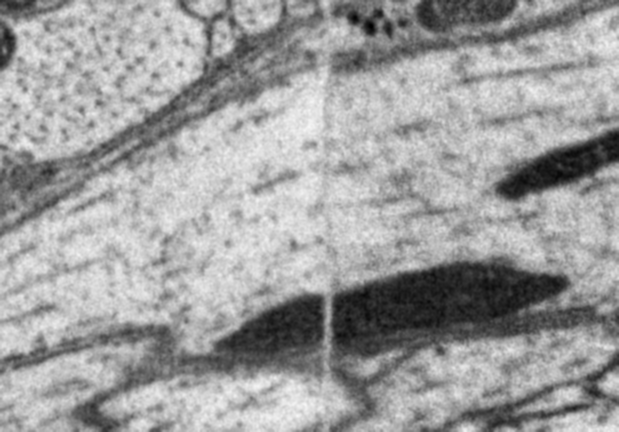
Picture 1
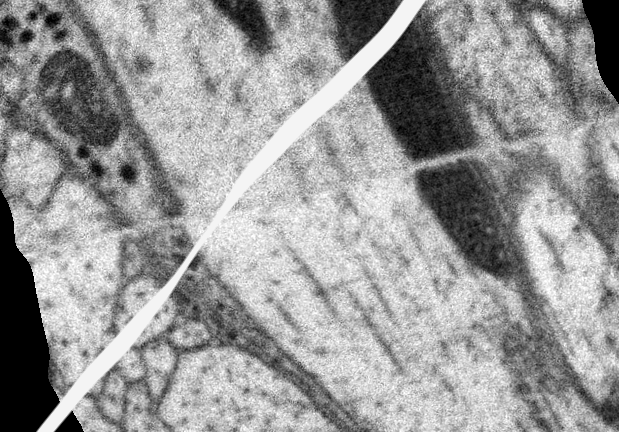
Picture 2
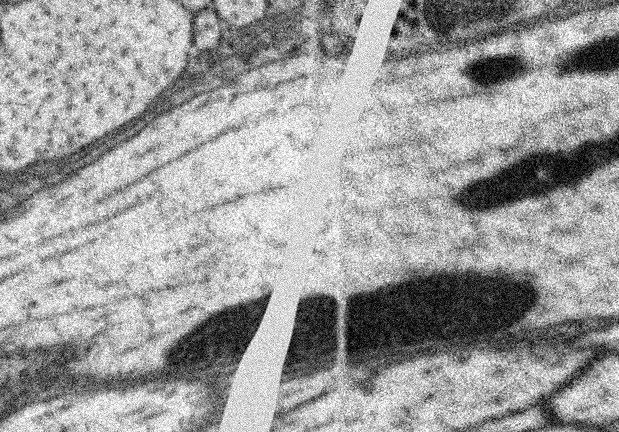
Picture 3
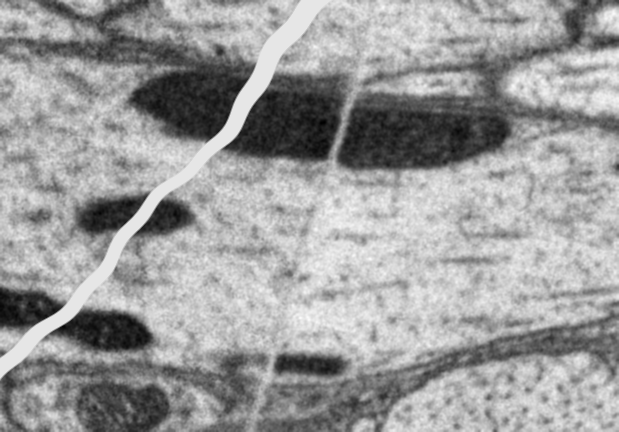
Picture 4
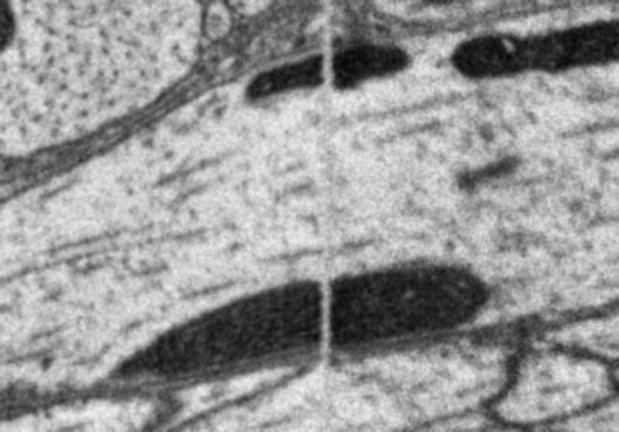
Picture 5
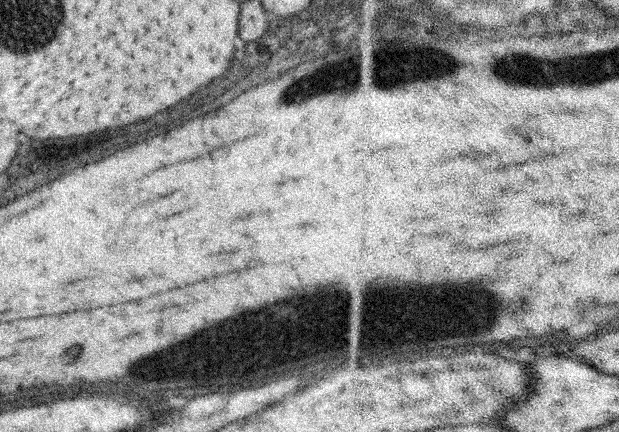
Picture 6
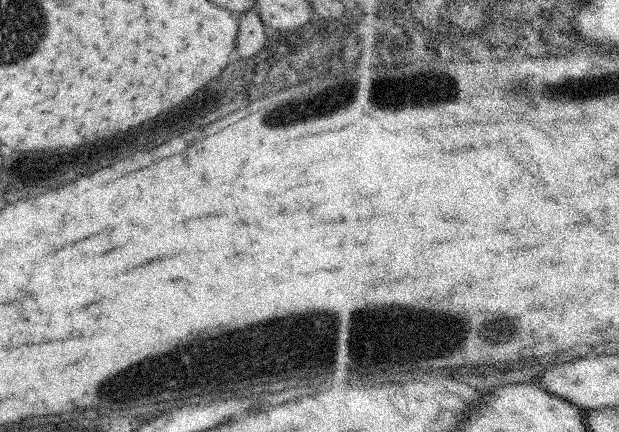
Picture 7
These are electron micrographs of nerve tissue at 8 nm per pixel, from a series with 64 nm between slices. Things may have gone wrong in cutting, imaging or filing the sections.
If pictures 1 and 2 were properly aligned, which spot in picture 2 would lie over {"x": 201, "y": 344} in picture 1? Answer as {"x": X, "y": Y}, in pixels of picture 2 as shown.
{"x": 492, "y": 276}

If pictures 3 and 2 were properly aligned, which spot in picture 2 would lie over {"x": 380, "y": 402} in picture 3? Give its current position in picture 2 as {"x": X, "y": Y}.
{"x": 505, "y": 100}

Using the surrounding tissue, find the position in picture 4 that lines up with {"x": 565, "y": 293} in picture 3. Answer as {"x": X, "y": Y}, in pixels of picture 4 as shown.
{"x": 98, "y": 91}

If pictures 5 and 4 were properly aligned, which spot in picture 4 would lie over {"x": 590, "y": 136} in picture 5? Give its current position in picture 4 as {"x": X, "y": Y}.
{"x": 26, "y": 221}

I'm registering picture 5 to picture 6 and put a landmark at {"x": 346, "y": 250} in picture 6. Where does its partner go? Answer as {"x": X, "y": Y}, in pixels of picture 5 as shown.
{"x": 313, "y": 244}

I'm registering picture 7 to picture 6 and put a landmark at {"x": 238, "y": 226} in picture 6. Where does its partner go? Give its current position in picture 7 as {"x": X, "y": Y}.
{"x": 226, "y": 248}

